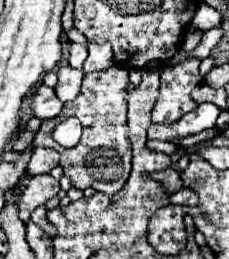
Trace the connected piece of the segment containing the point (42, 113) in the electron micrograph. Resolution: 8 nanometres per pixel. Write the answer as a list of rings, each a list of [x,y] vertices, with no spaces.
[[[40,86],[34,94],[32,94],[32,114],[40,120],[48,120],[54,118],[62,112],[62,102],[58,100],[58,96],[54,94],[52,88],[48,86]]]

